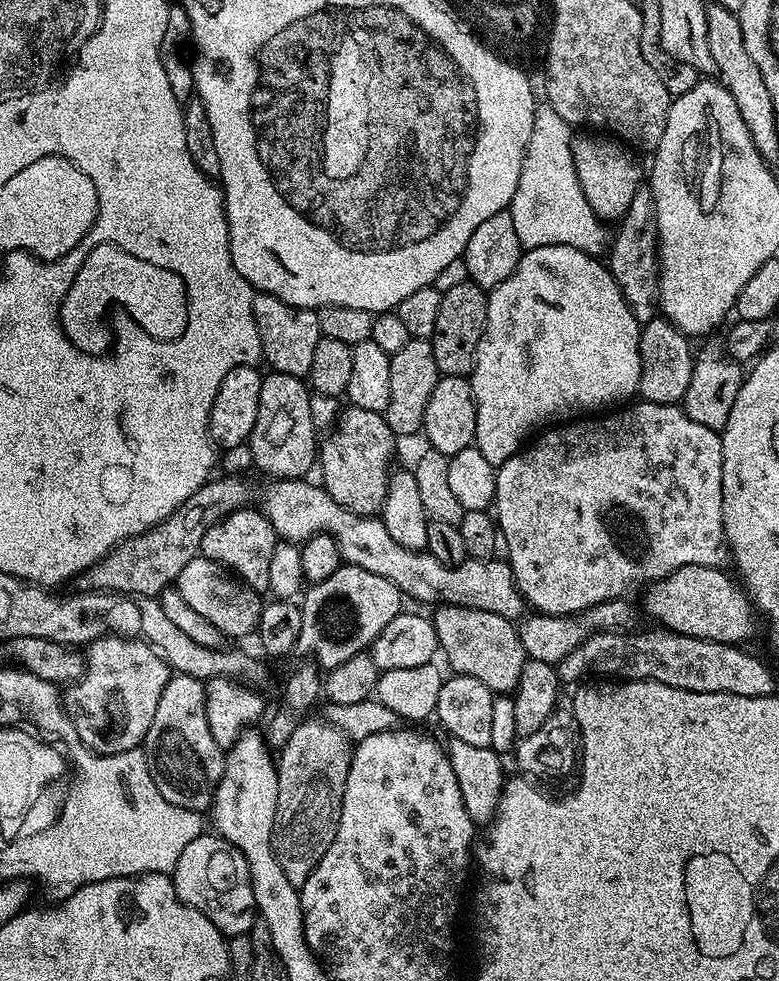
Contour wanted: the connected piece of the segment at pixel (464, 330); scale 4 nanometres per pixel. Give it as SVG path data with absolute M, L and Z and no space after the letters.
M461 278L441 291L442 306L438 309L438 319L432 335L434 362L438 362L441 376L463 376L471 373L476 361L478 342L486 326L486 310L488 309L488 292L478 287L473 280Z

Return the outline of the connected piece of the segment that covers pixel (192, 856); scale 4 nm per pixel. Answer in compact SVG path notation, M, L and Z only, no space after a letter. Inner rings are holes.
M201 834L182 850L182 858L178 858L175 868L170 875L176 896L183 904L188 904L194 910L198 910L226 938L233 936L246 936L251 933L258 920L256 903L254 902L254 890L250 886L250 870L246 866L246 858L230 842L226 842L219 834Z

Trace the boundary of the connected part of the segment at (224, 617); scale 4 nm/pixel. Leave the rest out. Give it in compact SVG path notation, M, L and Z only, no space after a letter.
M201 555L196 556L182 569L174 587L182 594L182 598L186 598L186 606L190 606L190 610L202 614L202 618L206 618L206 622L213 624L225 637L251 637L255 633L262 607L261 597L214 561Z

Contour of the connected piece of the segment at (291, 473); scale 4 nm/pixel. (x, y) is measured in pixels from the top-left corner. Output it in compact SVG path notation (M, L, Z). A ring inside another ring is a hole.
M269 371L262 382L262 394L258 398L258 418L254 418L254 430L248 435L247 451L252 451L252 460L268 475L278 480L298 480L313 471L318 460L318 429L310 414L310 388L299 376Z

